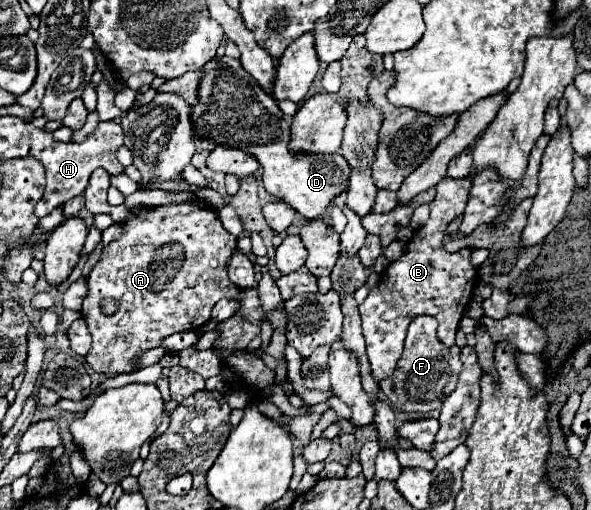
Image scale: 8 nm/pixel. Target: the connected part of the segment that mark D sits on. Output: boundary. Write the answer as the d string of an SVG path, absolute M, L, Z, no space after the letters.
M215 56L203 68L203 78L197 88L197 104L191 106L191 126L199 140L209 140L219 146L239 148L257 158L263 168L263 184L269 194L285 200L303 218L315 220L337 194L347 190L351 168L341 154L309 154L291 152L289 122L277 108L271 94L263 92L257 80L241 66L239 60Z

